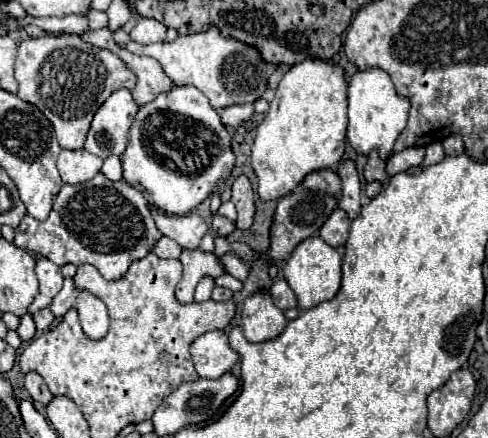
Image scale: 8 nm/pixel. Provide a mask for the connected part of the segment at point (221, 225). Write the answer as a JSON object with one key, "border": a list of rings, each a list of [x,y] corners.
{"border":[[[214,217],[214,219],[212,219],[212,229],[216,231],[218,237],[228,237],[228,235],[234,233],[236,227],[234,227],[234,223],[228,221],[226,217]]]}

